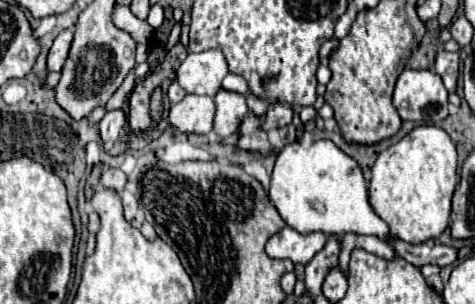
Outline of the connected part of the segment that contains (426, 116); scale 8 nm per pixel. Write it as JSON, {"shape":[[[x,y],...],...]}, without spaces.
{"shape":[[[405,68],[397,78],[393,106],[401,120],[439,124],[447,118],[447,90],[439,74],[429,70]]]}

